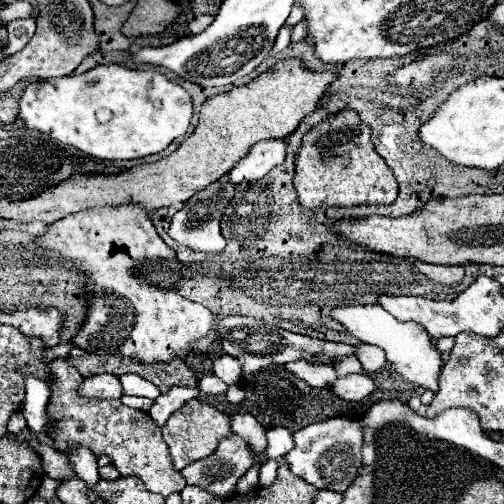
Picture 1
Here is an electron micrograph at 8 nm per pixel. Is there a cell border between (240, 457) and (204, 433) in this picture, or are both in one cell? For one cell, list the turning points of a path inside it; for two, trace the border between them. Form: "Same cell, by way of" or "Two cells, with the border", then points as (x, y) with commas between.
Two cells, with the border (180, 471), (188, 466), (189, 463), (211, 456), (218, 449), (220, 442), (224, 438), (233, 436), (233, 434)

